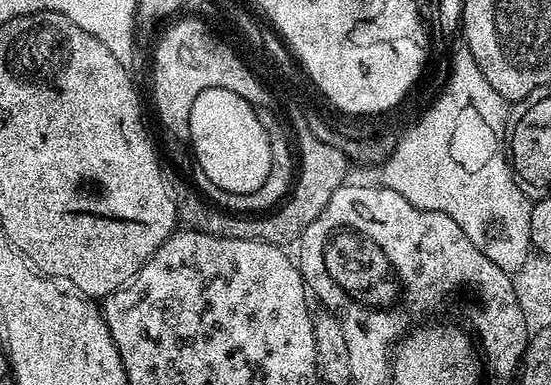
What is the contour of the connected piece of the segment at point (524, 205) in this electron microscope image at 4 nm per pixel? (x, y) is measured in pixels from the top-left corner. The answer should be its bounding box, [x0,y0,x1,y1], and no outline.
[381,47,533,271]

